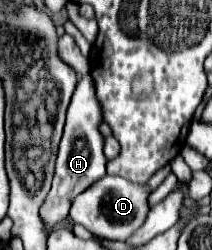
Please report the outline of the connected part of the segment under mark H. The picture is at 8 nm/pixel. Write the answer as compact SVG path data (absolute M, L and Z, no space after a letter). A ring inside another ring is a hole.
M85 74L85 76L81 76L81 80L73 92L69 110L67 110L67 124L65 124L65 132L63 132L59 152L57 152L53 186L51 186L51 192L41 208L41 216L47 224L47 232L57 222L67 218L71 202L79 192L89 188L89 184L93 184L93 180L99 180L107 174L105 172L107 158L103 154L103 136L99 132L99 124L101 124L101 106L97 104L97 98L95 98L93 80L89 74Z

